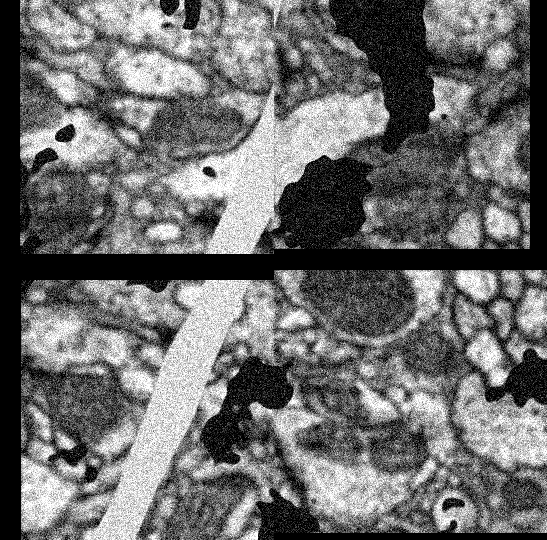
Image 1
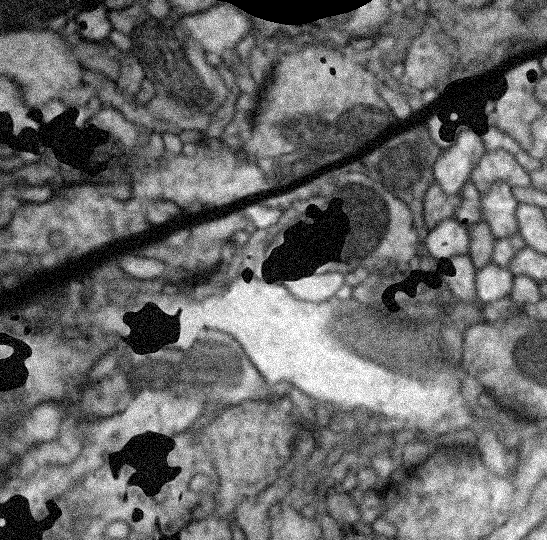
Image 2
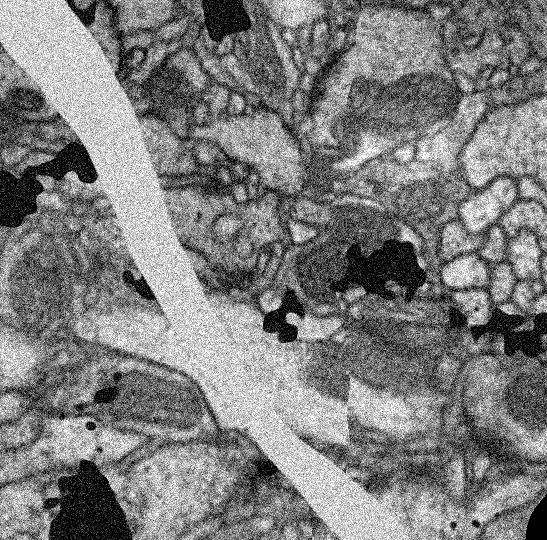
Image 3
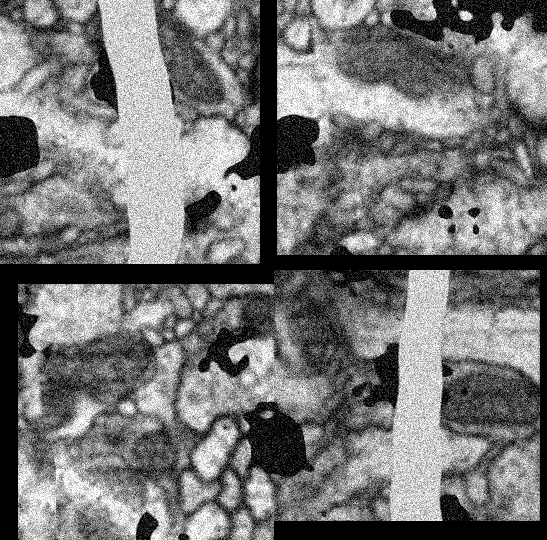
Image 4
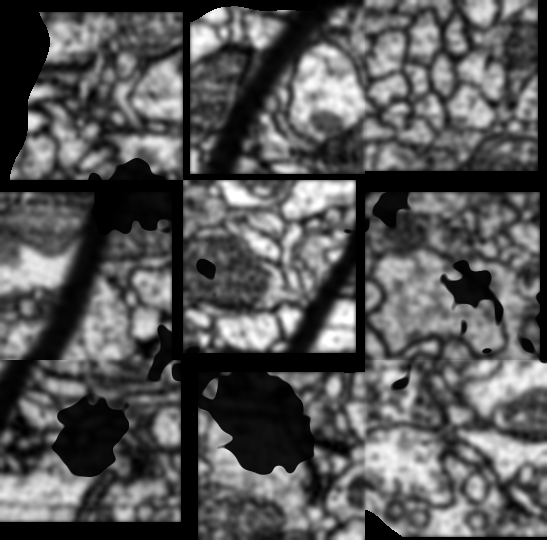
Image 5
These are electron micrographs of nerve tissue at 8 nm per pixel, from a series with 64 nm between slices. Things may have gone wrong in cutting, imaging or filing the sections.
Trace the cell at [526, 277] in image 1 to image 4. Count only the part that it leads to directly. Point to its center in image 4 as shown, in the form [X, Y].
[265, 534]

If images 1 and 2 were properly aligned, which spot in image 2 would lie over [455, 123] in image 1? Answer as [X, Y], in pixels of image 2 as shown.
[453, 384]

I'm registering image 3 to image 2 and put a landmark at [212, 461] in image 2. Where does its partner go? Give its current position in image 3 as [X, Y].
[144, 490]

